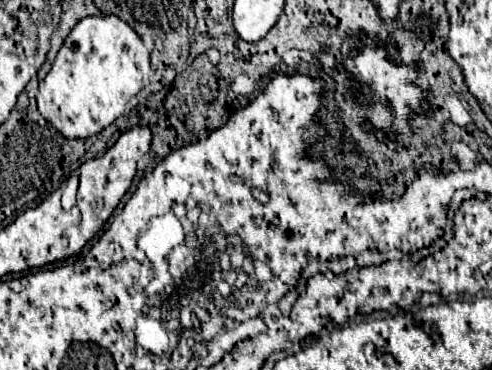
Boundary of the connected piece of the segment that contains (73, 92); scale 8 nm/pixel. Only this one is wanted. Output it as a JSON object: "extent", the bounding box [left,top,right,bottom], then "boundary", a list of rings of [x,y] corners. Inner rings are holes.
{"extent":[37,16,149,138],"boundary":[[[85,16],[65,38],[53,68],[39,84],[37,106],[65,138],[89,138],[125,112],[127,102],[149,84],[149,50],[139,34],[117,16]]]}

